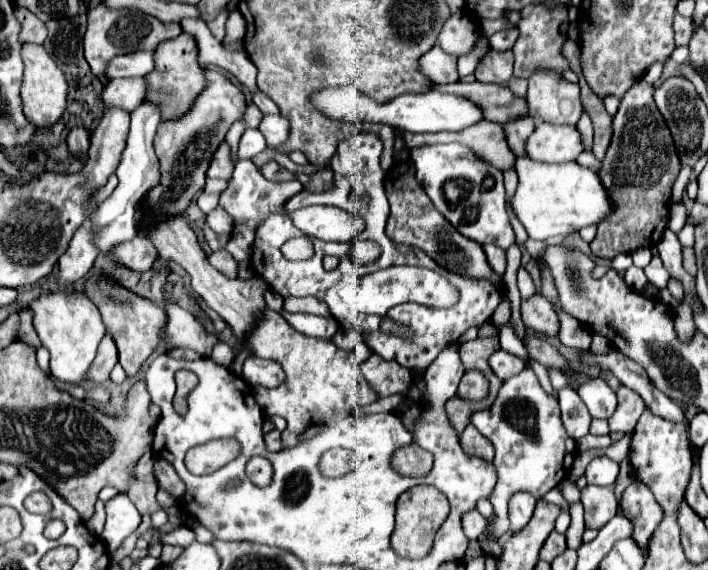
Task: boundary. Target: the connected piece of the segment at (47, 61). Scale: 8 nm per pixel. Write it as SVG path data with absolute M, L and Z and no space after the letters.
M24 43L22 45L22 59L24 59L24 85L22 85L22 99L24 99L24 113L36 127L52 127L68 107L68 81L58 63L46 53L42 45Z

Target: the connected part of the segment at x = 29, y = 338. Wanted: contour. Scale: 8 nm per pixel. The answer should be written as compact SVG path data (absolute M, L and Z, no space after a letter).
M24 309L20 313L20 333L18 333L18 341L30 343L34 347L40 347L40 339L38 339L38 333L34 329L34 323L32 323L32 309Z

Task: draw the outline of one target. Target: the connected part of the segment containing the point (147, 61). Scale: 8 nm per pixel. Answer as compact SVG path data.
M134 51L128 55L114 57L110 61L104 79L114 77L144 77L154 71L154 51Z

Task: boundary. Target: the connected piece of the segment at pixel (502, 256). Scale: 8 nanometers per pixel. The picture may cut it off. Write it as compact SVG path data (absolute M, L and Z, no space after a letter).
M484 245L484 253L488 257L490 267L498 273L499 276L504 275L506 271L506 251L498 249L498 245Z

